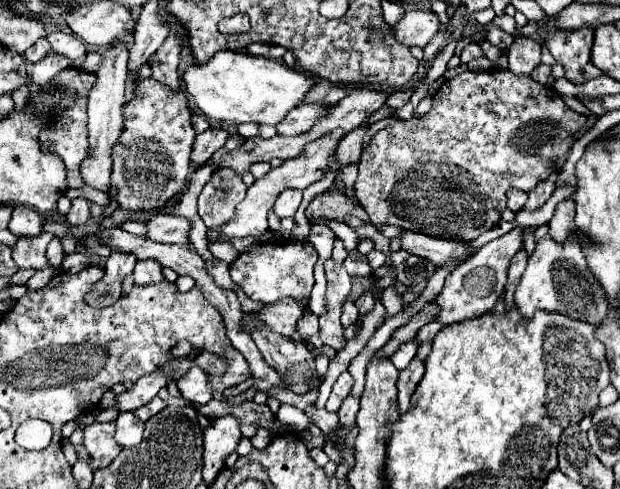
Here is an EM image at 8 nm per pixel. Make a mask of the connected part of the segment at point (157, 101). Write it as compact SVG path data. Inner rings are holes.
M151 77L137 85L135 97L125 105L123 135L113 147L111 185L119 189L119 207L151 211L185 189L195 129L189 121L191 111L187 107L185 93L171 91Z

